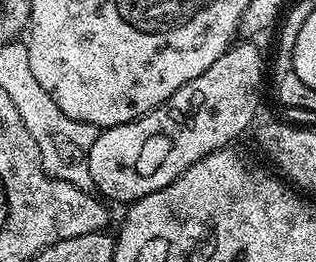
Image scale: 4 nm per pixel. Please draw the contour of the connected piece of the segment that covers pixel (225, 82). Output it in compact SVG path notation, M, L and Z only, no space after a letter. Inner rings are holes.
M238 41L231 45L221 57L212 61L212 65L208 65L208 69L204 69L204 73L200 73L200 77L176 89L169 101L149 111L143 119L99 130L88 153L88 169L92 173L93 190L103 200L115 199L123 205L135 203L137 199L148 197L148 193L156 193L176 181L176 177L200 161L200 157L208 157L208 153L235 142L233 139L253 121L262 99L262 51L254 44L257 42L242 42L246 43Z

